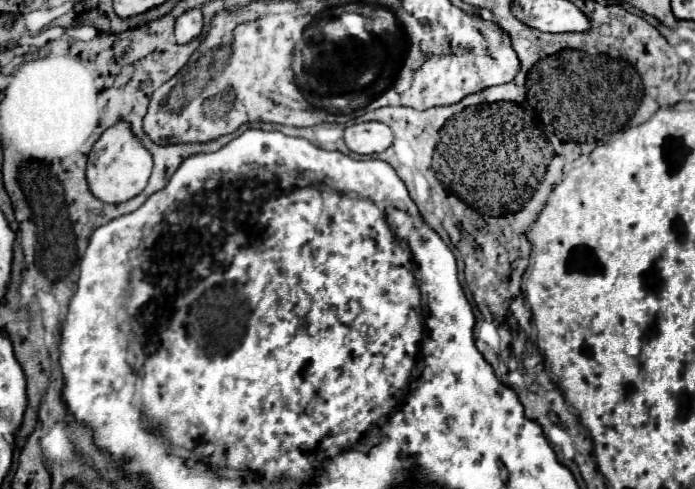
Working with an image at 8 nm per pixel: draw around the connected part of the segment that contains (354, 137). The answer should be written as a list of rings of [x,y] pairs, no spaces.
[[[383,122],[353,124],[345,130],[345,144],[357,154],[379,154],[393,142],[393,132]]]

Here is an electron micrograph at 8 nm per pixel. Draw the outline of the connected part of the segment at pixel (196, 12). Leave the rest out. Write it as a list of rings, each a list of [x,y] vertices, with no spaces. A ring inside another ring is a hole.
[[[191,8],[187,10],[185,14],[181,14],[177,20],[175,20],[175,40],[179,44],[187,44],[191,42],[193,38],[197,38],[201,34],[201,28],[203,28],[203,16],[201,16],[201,10],[199,8]]]

